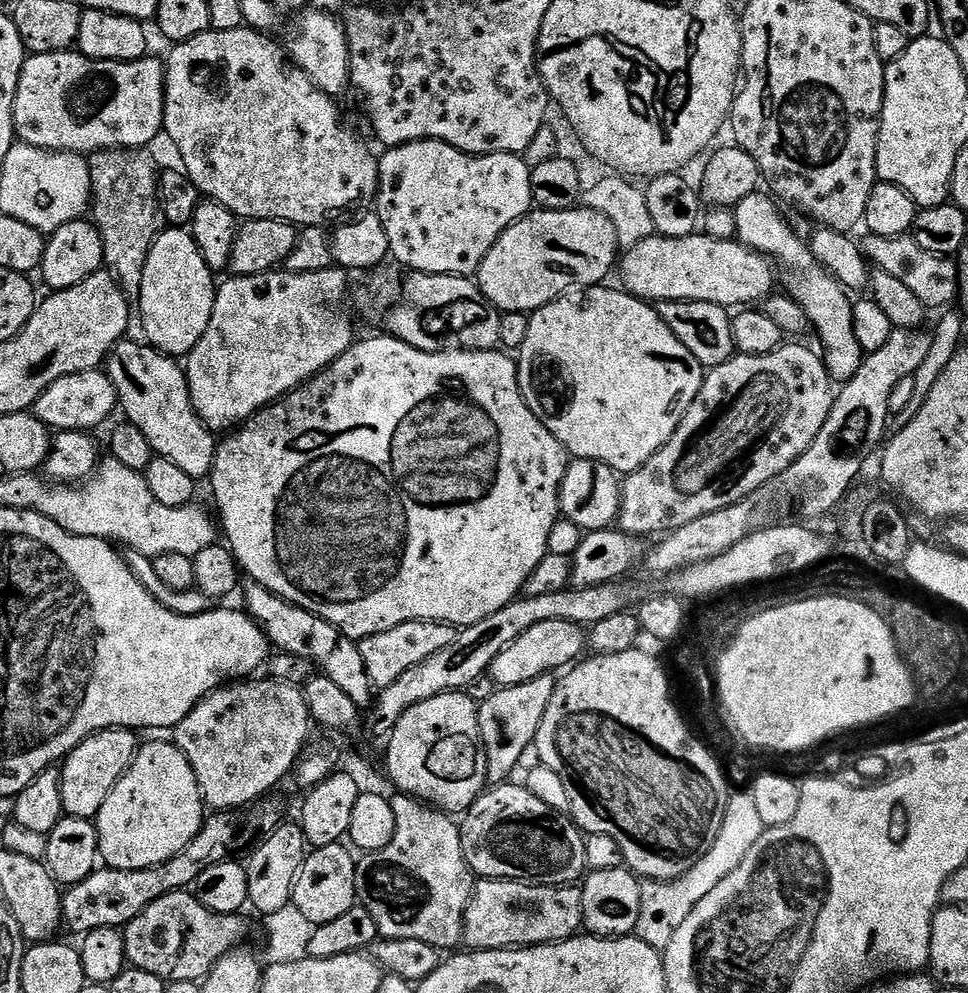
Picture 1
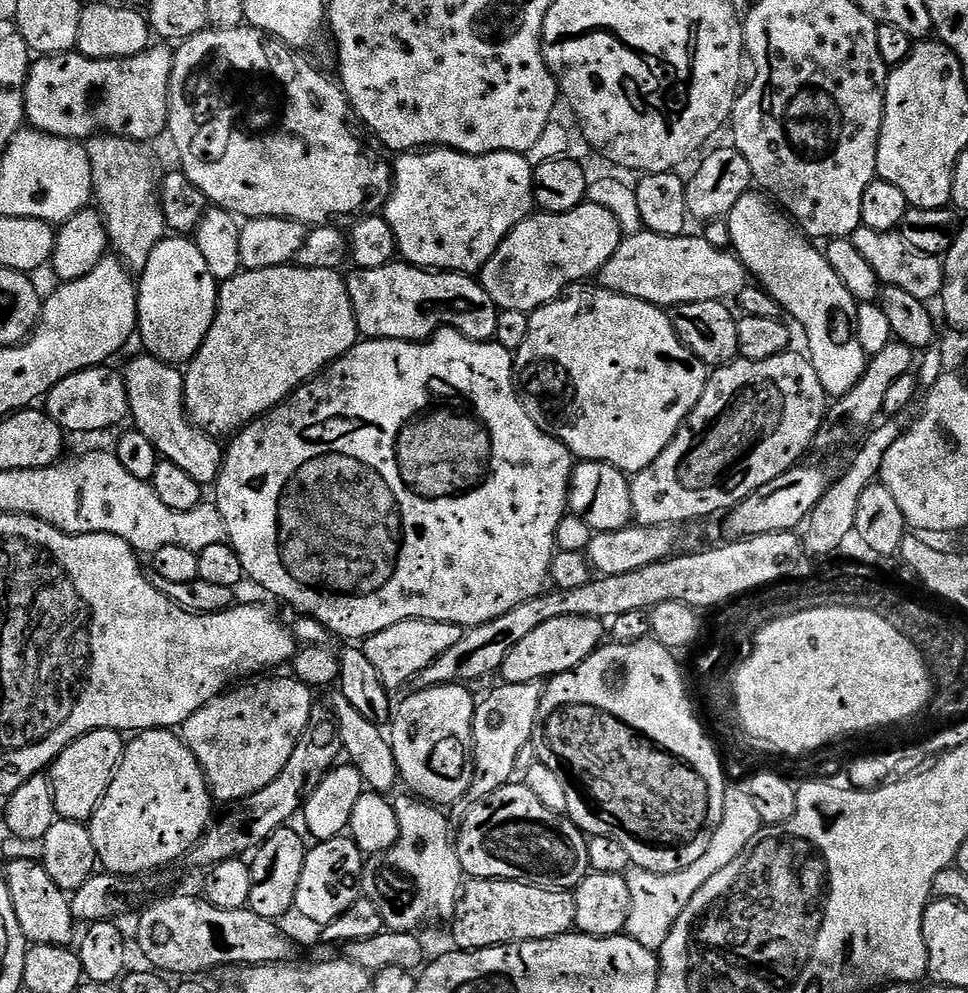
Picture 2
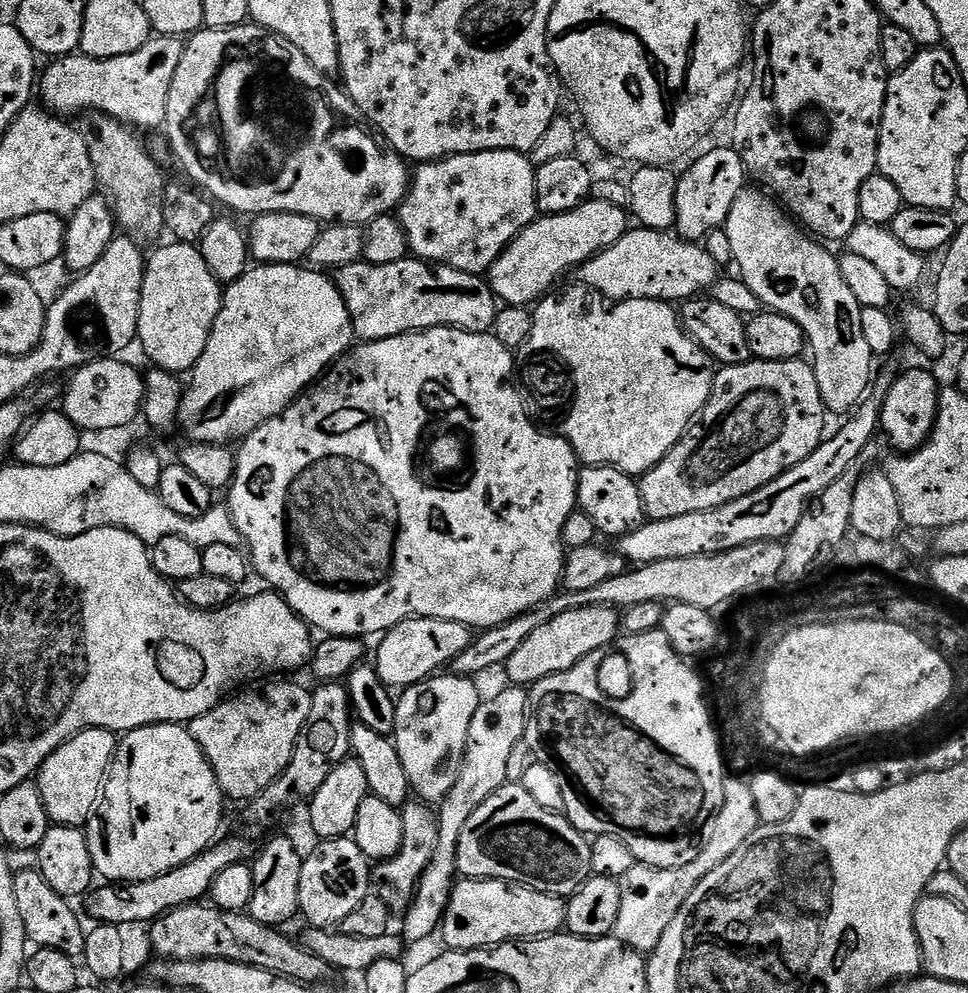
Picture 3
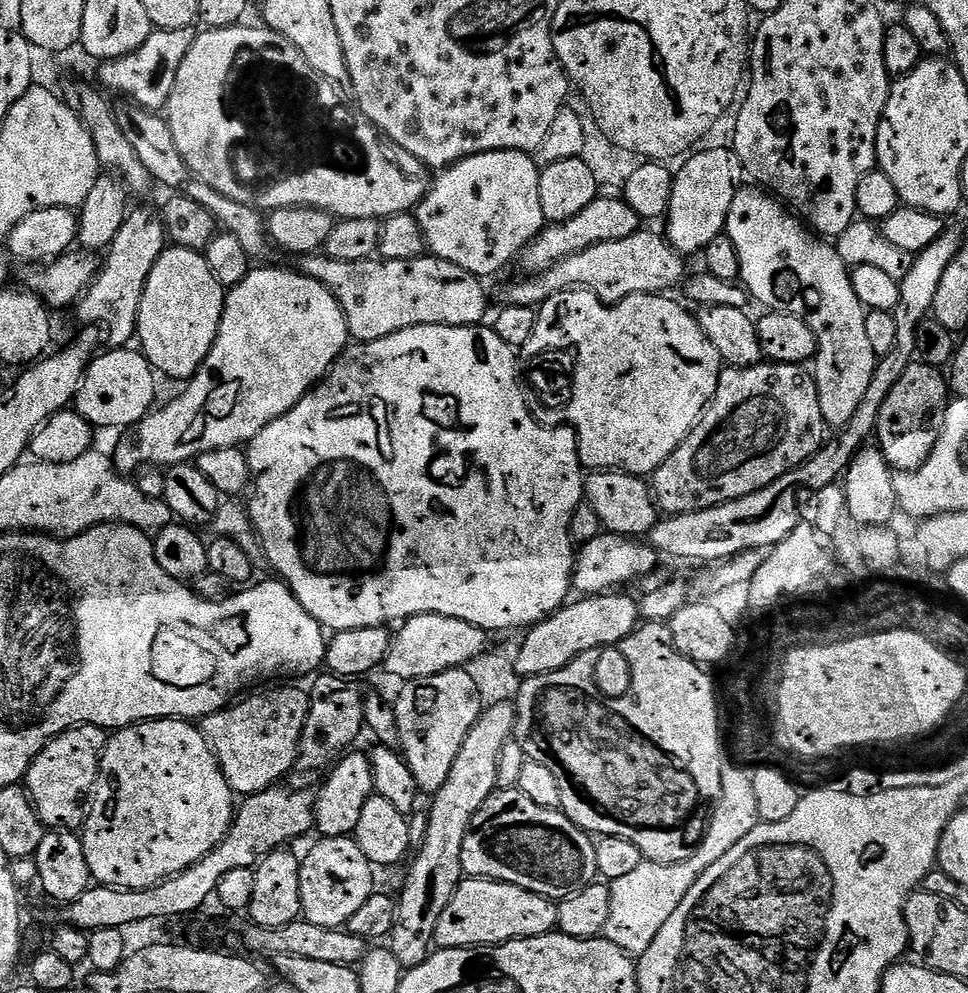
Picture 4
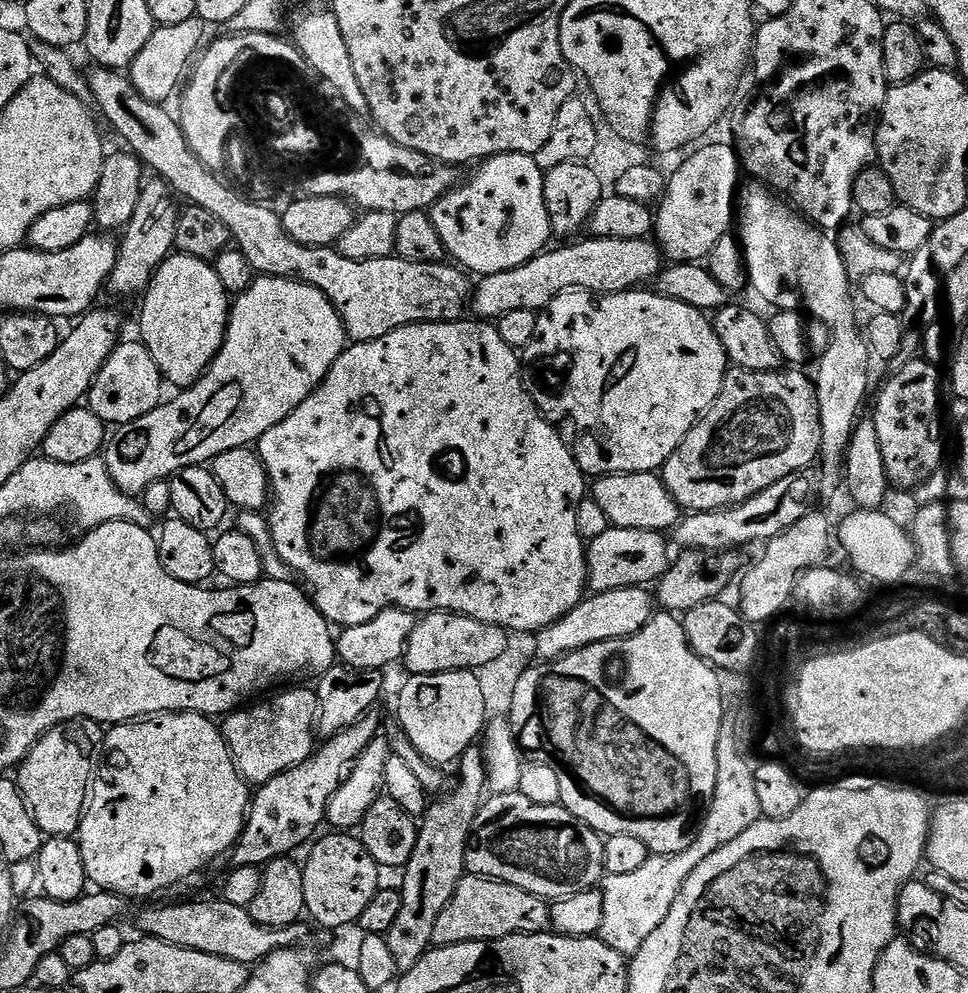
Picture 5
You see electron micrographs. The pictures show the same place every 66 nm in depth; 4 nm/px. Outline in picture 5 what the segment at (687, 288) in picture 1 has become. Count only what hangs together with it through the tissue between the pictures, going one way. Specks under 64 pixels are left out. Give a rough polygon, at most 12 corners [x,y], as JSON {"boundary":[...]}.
{"boundary":[[587,238],[479,281],[485,322],[558,294],[639,289],[662,271],[651,239]]}

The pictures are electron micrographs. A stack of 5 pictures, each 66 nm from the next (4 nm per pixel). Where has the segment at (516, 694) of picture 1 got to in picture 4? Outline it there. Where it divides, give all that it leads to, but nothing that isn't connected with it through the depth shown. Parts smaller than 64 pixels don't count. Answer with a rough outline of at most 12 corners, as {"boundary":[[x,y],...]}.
{"boundary":[[515,703],[487,705],[398,892],[392,953],[406,970],[433,951],[465,879],[462,842],[497,791]]}

